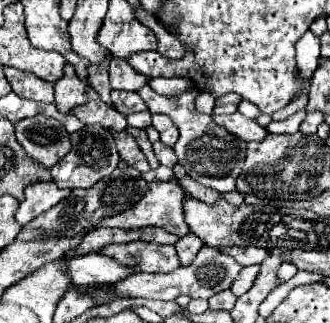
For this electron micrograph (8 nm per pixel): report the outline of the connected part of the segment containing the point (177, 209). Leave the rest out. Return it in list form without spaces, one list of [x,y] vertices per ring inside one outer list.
[[[175,181],[149,183],[147,195],[131,209],[117,217],[103,219],[97,227],[121,227],[121,229],[143,229],[143,227],[161,227],[185,237],[191,233],[183,221],[183,199],[185,191]]]

